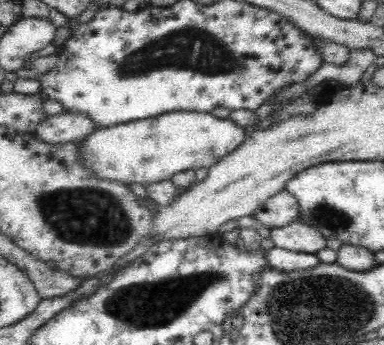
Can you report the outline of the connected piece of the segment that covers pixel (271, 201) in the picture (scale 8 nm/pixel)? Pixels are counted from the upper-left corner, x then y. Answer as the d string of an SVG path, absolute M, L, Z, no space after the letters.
M281 191L265 200L253 215L269 229L282 228L298 219L298 203L294 196Z

